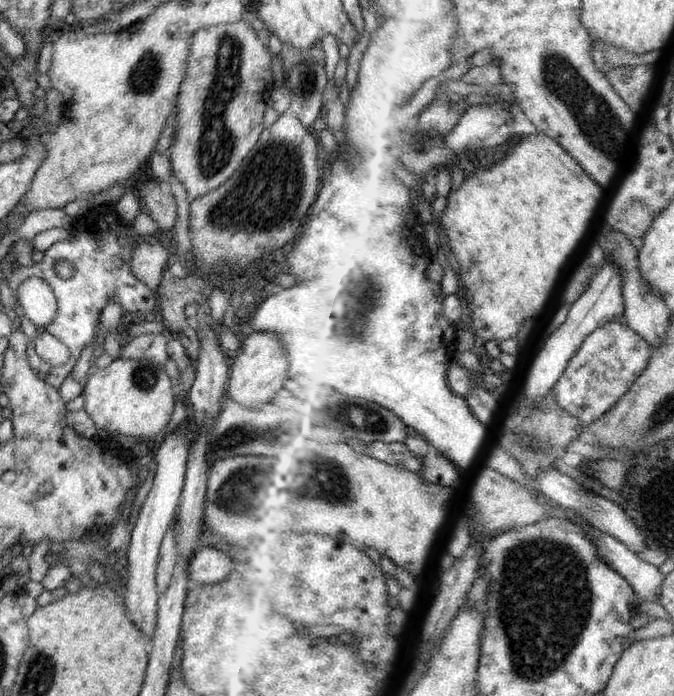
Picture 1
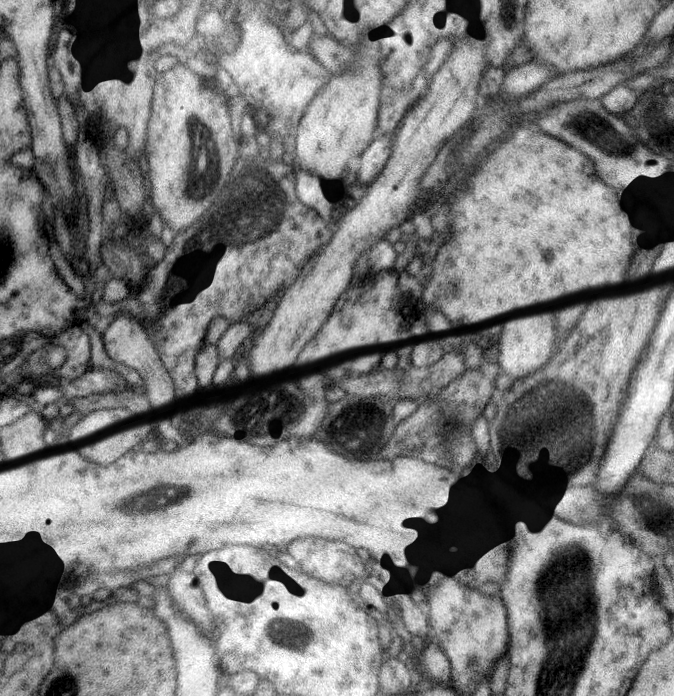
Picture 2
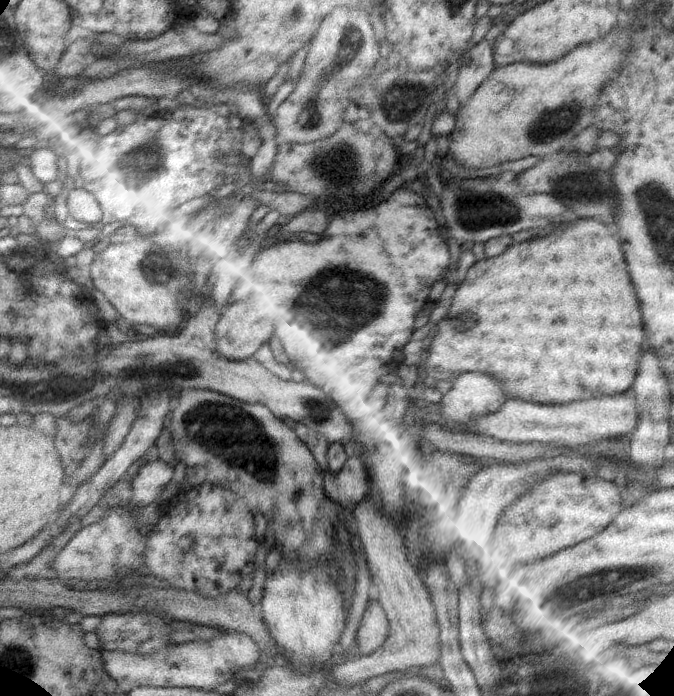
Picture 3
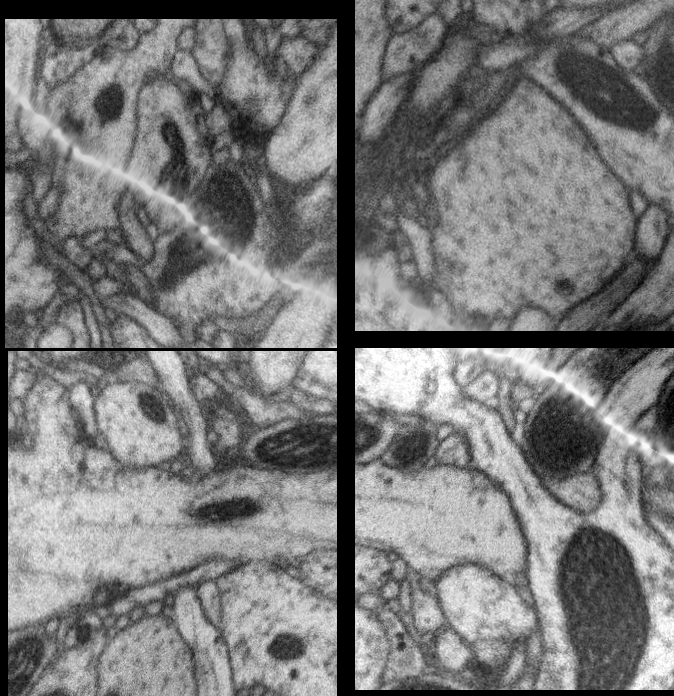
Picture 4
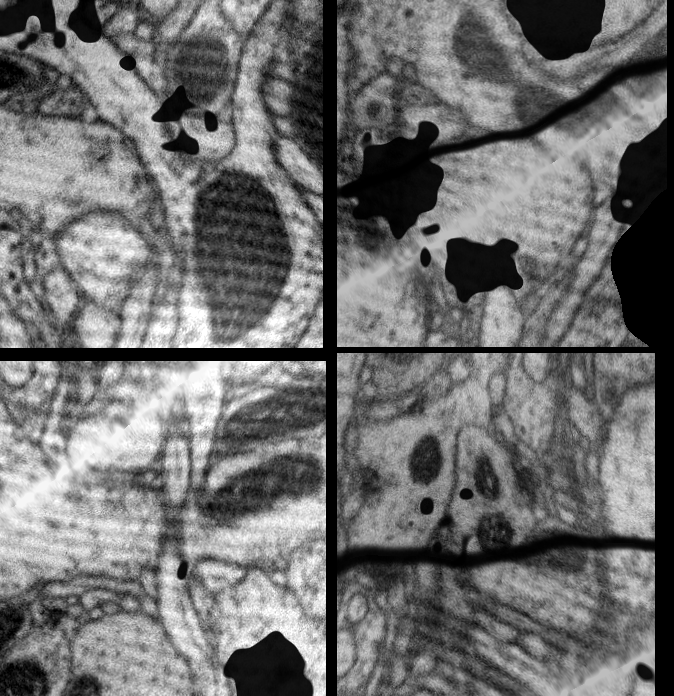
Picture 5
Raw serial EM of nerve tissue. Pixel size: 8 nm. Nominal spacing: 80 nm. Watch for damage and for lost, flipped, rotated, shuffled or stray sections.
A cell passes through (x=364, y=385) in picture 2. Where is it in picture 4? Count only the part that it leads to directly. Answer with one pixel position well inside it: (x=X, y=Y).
(x=486, y=386)

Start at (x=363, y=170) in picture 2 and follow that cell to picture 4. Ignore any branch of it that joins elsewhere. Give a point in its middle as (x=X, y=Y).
(x=382, y=109)

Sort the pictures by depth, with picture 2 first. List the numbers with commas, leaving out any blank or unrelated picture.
2, 4, 5, 1, 3

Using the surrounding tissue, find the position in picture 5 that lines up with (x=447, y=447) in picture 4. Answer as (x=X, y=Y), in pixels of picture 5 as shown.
(x=72, y=94)

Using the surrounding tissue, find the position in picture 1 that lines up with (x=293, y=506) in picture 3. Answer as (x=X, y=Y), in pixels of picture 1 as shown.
(x=391, y=512)

